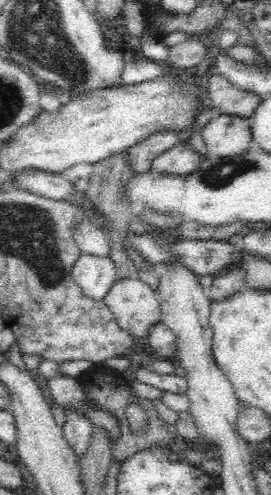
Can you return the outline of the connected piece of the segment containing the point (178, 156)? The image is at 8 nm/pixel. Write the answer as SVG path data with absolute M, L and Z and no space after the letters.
M182 142L156 156L150 164L150 169L154 173L190 174L198 170L203 159L204 157L190 148L187 142Z

